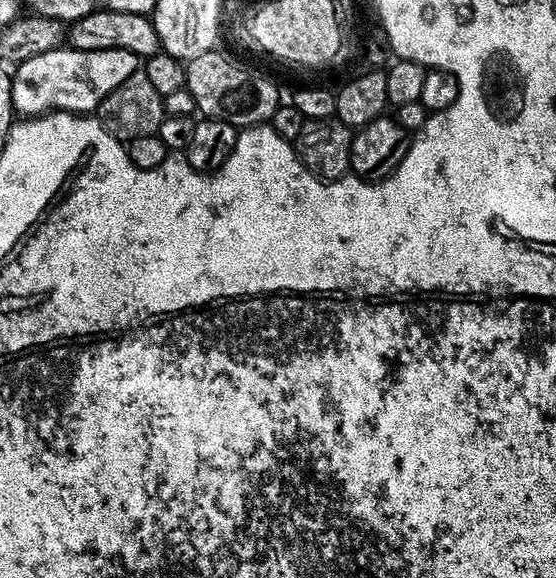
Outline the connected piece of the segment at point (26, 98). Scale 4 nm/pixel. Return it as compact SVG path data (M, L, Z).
M61 46L46 50L46 54L15 65L11 73L12 106L24 118L54 111L92 114L114 86L122 86L137 71L138 57L128 49L78 50Z

